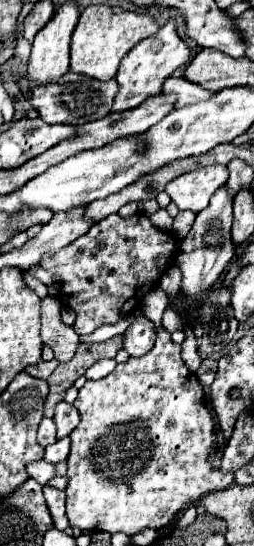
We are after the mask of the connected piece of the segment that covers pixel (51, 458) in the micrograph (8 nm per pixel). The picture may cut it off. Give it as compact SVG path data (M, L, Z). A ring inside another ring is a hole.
M62 438L62 440L46 446L44 460L50 464L58 464L58 462L68 458L68 452L70 452L70 438Z

